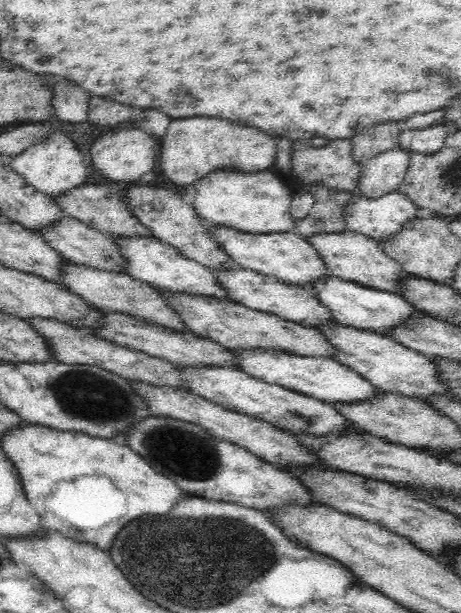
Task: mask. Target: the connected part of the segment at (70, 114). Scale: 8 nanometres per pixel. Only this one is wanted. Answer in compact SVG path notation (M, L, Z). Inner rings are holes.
M62 79L54 89L52 113L56 113L56 117L66 123L82 123L88 119L88 99L90 95L82 87Z

